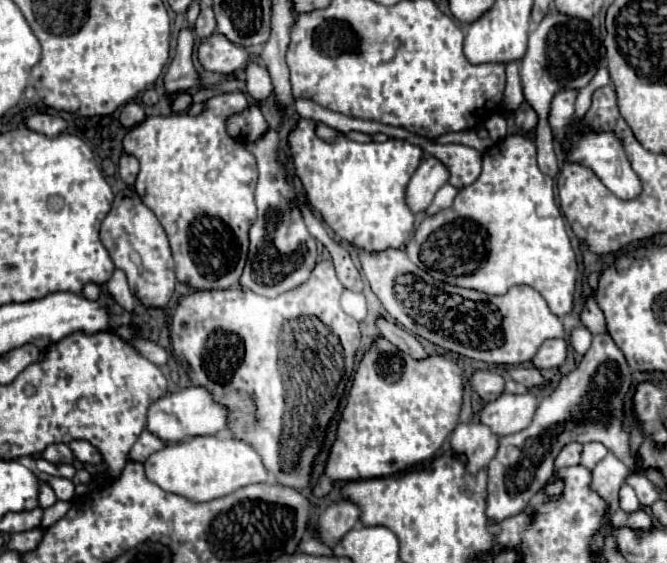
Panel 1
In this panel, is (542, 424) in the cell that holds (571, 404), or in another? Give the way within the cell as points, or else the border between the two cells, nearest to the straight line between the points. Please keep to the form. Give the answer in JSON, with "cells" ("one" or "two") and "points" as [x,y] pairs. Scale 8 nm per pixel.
{"cells":"one","points":[[555,409]]}

